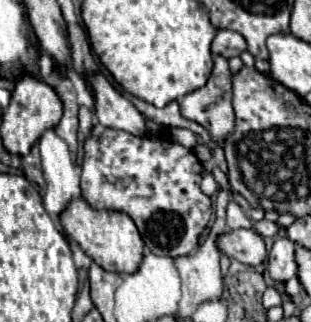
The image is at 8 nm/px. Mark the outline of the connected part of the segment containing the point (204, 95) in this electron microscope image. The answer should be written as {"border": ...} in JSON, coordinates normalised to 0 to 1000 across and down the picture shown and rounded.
{"border":[[[688,177],[688,214],[682,233],[669,245],[669,258],[650,276],[630,276],[617,289],[605,289],[585,314],[579,314],[579,345],[585,363],[630,376],[637,388],[650,388],[669,419],[682,425],[688,444],[714,450],[752,407],[752,345],[746,345],[746,245],[740,245],[740,214],[727,208],[727,183],[720,177]]]}

